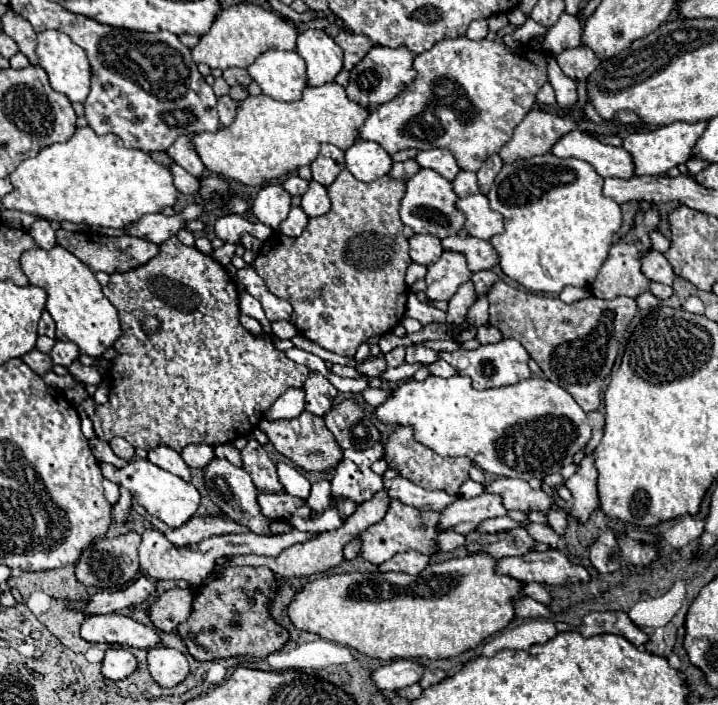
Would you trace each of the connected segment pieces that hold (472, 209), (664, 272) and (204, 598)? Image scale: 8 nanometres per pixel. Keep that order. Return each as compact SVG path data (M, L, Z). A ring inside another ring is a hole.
M474 194L458 200L458 210L466 214L466 232L480 240L490 240L496 234L502 234L504 220L494 212L484 194Z
M648 250L642 258L642 272L648 280L652 282L660 282L660 284L672 284L674 280L674 272L672 266L668 264L668 260L656 252L656 250Z
M230 566L222 578L216 578L194 592L192 614L178 626L178 634L196 660L216 660L240 654L266 658L280 650L290 638L288 630L270 616L268 606L274 598L276 574L270 568Z

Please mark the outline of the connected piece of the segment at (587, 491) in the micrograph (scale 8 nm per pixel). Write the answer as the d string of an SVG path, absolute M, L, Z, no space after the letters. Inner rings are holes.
M594 452L586 454L578 464L578 472L568 478L566 488L574 496L572 516L580 522L586 522L590 512L598 508L598 492L596 492L596 466L594 466Z

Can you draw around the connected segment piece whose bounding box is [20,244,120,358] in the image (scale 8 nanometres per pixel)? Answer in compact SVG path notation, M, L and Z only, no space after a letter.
M58 244L50 250L26 250L20 256L20 268L30 284L40 286L48 292L46 310L56 322L56 340L70 340L78 344L82 354L88 354L92 358L100 358L104 350L116 342L116 338L120 336L118 310L102 294L102 288L96 282L94 272L72 252Z

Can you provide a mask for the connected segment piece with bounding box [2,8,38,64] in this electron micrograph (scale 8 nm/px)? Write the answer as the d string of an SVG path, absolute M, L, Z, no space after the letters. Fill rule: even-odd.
M8 8L6 14L2 16L2 30L18 42L20 52L26 54L32 64L38 64L38 58L36 58L36 32L32 30L32 24L26 18L18 16L12 8Z

